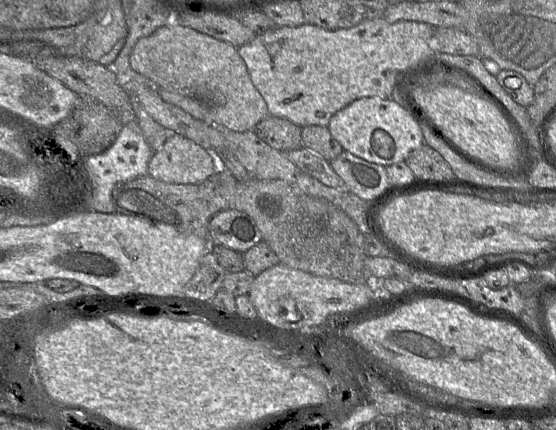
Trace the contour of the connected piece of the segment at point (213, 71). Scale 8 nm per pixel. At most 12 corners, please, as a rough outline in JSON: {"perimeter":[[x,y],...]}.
{"perimeter":[[177,22],[130,65],[246,132],[269,115],[238,47]]}

